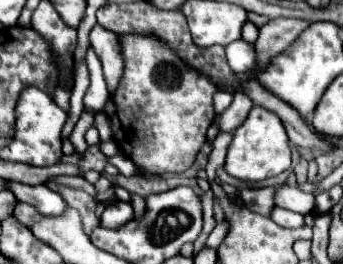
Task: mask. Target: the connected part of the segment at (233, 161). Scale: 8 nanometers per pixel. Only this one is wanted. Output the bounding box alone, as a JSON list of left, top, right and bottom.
[223,106,291,182]

